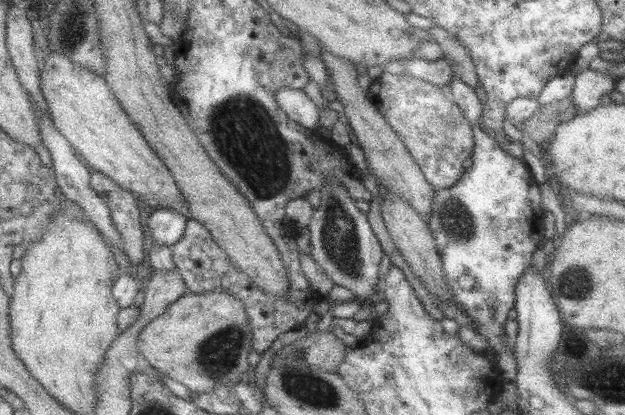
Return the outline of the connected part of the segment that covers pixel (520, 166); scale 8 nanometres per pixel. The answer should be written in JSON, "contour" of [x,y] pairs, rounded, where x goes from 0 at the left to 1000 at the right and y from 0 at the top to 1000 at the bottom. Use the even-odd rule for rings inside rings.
{"contour":[[[731,183],[723,186],[718,207],[718,231],[741,265],[758,316],[757,398],[742,410],[722,451],[696,455],[688,494],[691,513],[683,540],[707,614],[714,680],[726,723],[738,733],[739,749],[747,769],[754,769],[762,800],[787,836],[797,858],[803,908],[814,920],[827,904],[827,877],[822,853],[808,829],[808,778],[814,749],[822,745],[827,675],[838,660],[840,646],[850,641],[853,607],[872,583],[872,506],[866,494],[862,441],[853,431],[840,386],[811,371],[763,299],[774,253],[760,214]],[[746,658],[766,687],[766,696],[757,699],[757,706],[741,701],[731,680]]]}

